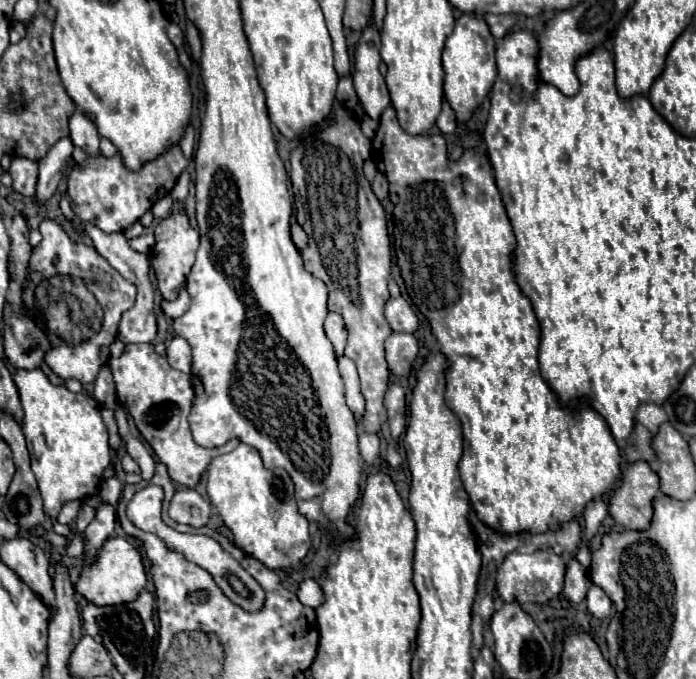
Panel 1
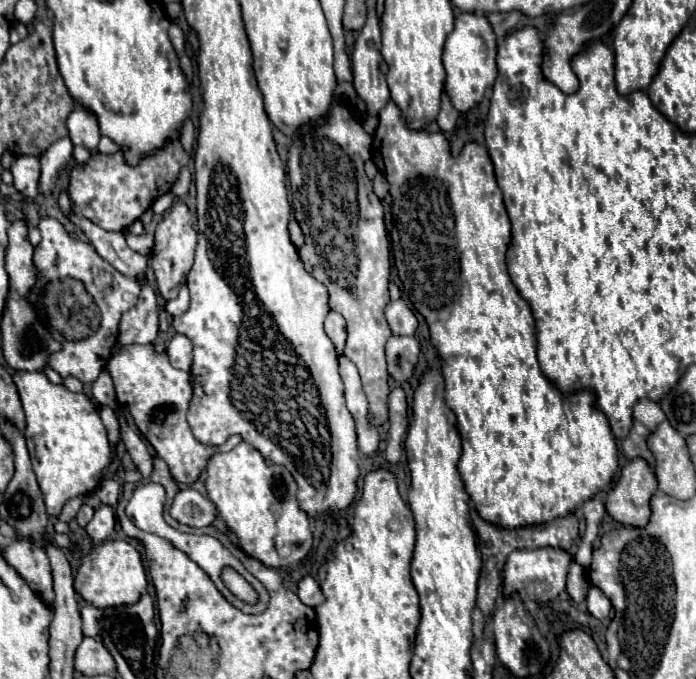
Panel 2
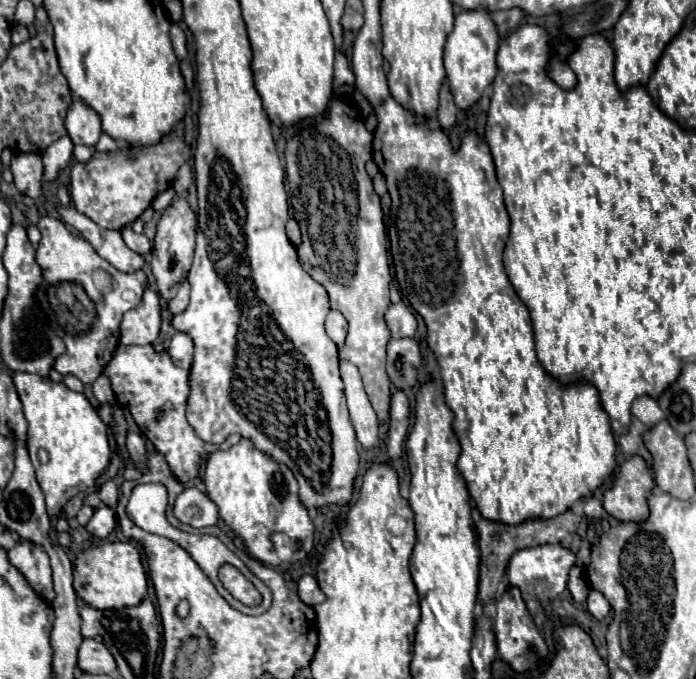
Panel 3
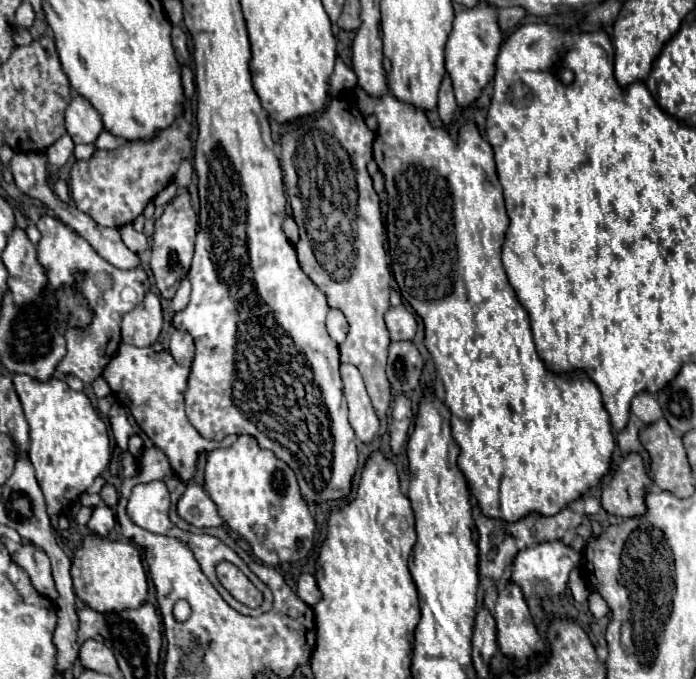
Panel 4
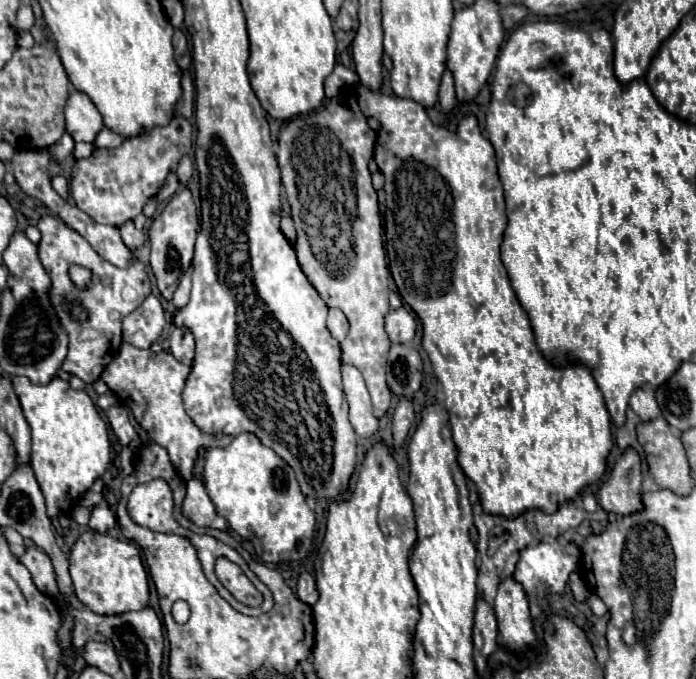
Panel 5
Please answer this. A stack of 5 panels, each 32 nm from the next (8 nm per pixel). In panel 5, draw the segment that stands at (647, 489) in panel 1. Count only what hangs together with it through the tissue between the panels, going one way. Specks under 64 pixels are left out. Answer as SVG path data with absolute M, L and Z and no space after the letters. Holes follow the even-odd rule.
M626 448L622 458L612 466L608 480L598 490L598 504L606 512L626 516L642 508L642 470L640 458L634 448Z

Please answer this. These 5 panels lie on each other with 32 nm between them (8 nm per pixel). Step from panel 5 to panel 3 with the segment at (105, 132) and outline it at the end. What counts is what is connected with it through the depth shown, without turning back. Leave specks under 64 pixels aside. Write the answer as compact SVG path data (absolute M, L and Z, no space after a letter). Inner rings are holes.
M102 134L102 136L100 136L100 140L98 140L98 144L96 144L96 150L102 150L102 152L114 152L114 150L118 150L118 148L120 148L120 144L122 144L122 142L114 140L112 136Z

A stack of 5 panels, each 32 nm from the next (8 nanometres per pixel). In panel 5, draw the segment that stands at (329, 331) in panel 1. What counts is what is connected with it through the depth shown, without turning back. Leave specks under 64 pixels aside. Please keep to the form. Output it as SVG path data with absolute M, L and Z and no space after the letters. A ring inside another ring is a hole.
M330 308L328 312L328 330L336 340L344 340L348 334L348 318L340 308Z

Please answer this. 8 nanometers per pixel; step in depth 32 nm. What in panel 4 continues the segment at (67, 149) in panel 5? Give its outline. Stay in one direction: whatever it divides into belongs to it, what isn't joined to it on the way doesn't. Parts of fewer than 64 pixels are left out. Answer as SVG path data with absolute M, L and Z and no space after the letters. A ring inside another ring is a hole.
M64 134L60 140L56 140L48 150L46 150L46 156L48 156L48 164L52 168L60 168L66 164L66 160L72 156L72 150L74 150L74 142L68 134Z

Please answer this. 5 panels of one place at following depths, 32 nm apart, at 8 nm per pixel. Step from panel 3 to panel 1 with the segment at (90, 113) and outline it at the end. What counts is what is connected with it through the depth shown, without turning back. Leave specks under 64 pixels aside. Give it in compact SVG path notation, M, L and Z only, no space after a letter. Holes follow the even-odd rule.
M76 110L70 120L70 140L74 142L74 146L82 148L84 152L88 152L88 156L96 156L100 154L98 144L100 144L100 134L96 130L96 124L80 110Z

